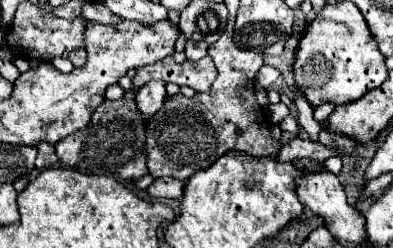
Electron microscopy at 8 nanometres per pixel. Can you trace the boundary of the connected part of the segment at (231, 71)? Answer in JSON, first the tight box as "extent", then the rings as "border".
{"extent":[147,20,293,180],"border":[[[229,20],[221,38],[209,44],[209,56],[219,70],[217,80],[209,92],[197,94],[193,98],[171,96],[165,100],[161,110],[149,118],[147,134],[147,168],[153,178],[171,176],[177,180],[187,180],[199,170],[209,168],[217,158],[229,150],[245,152],[255,158],[275,156],[281,142],[289,142],[293,136],[283,134],[281,140],[273,140],[269,128],[263,124],[263,108],[255,100],[255,76],[263,66],[261,54],[245,52],[233,42],[233,22]]]}

